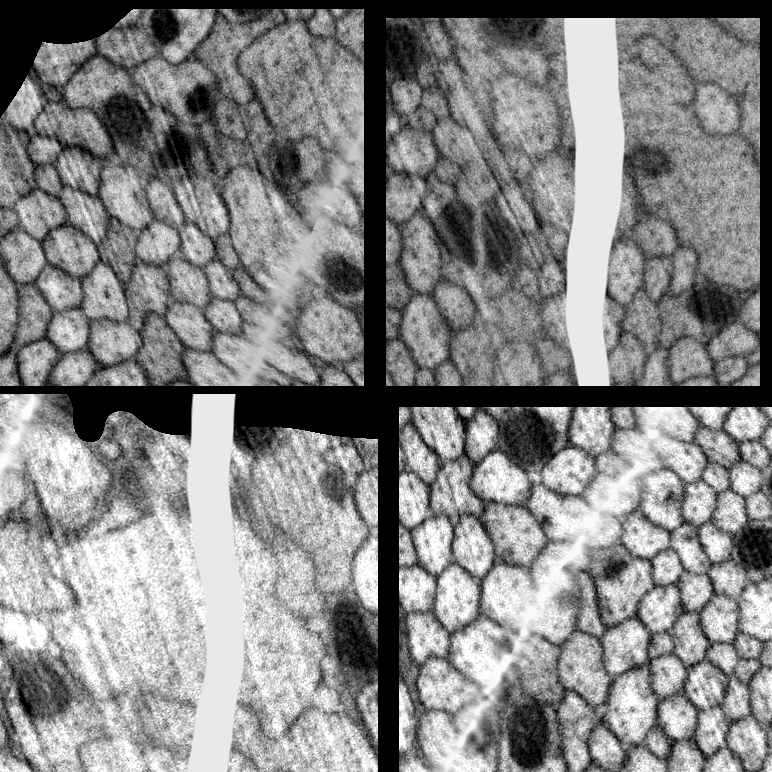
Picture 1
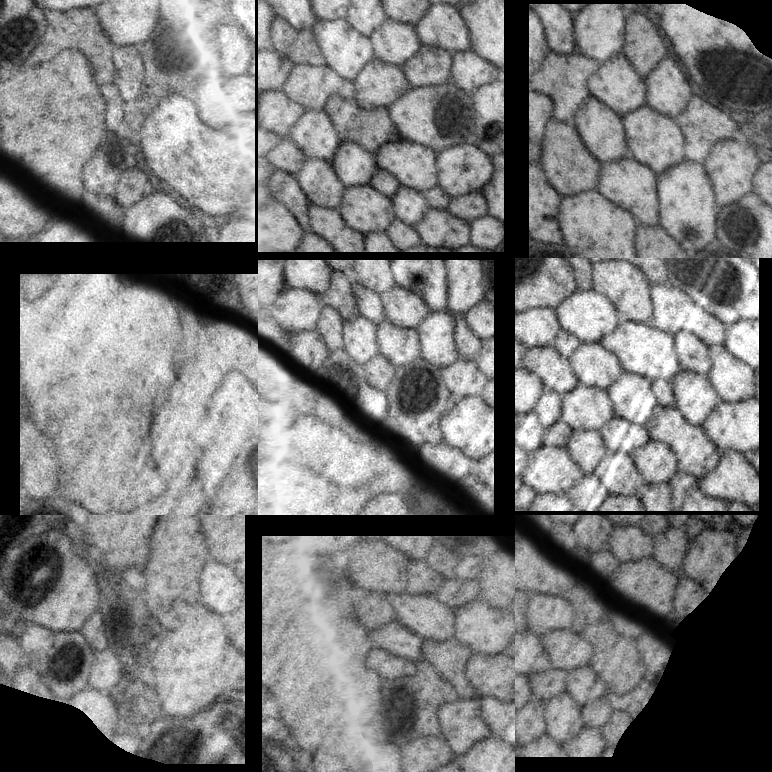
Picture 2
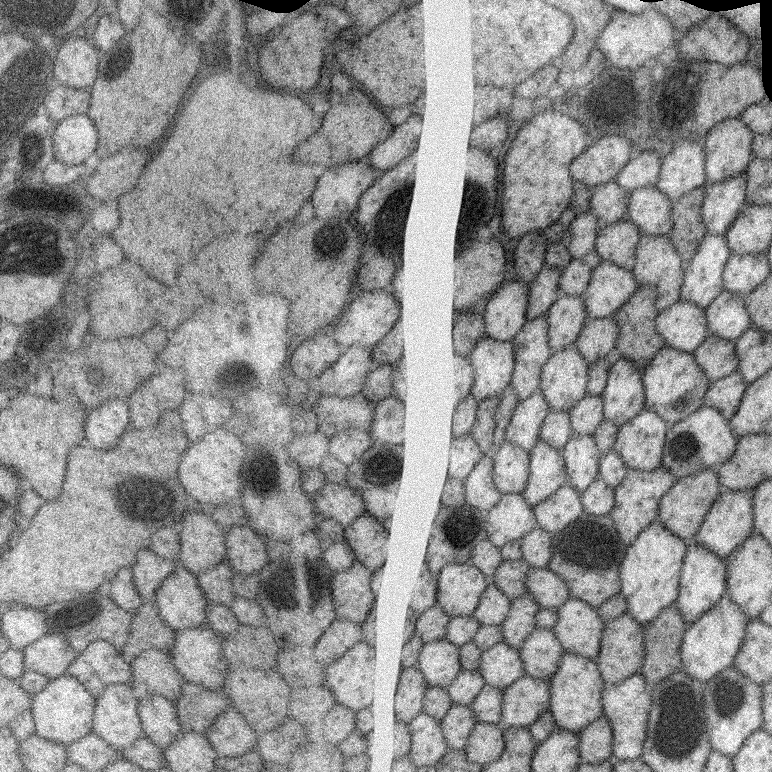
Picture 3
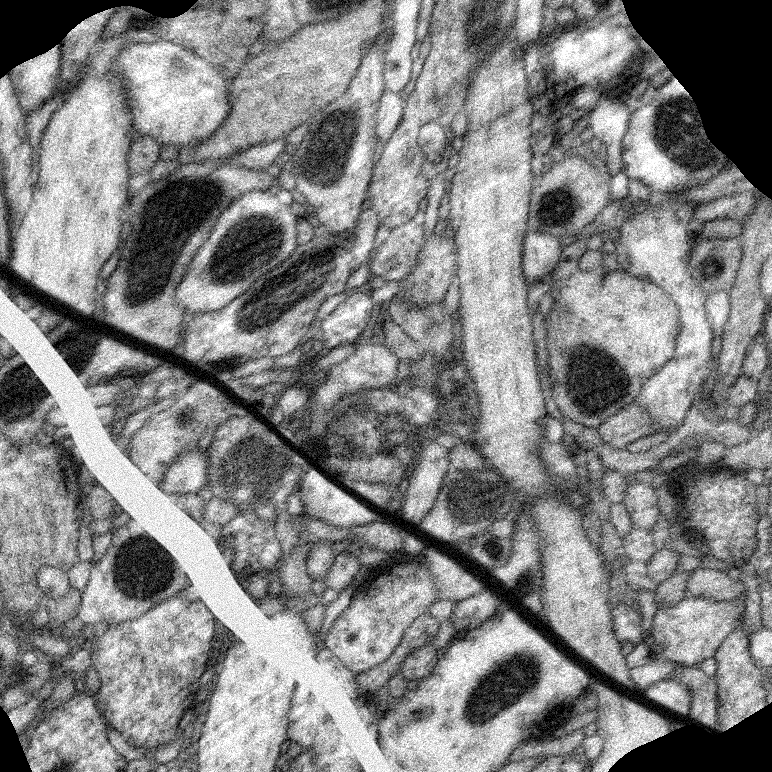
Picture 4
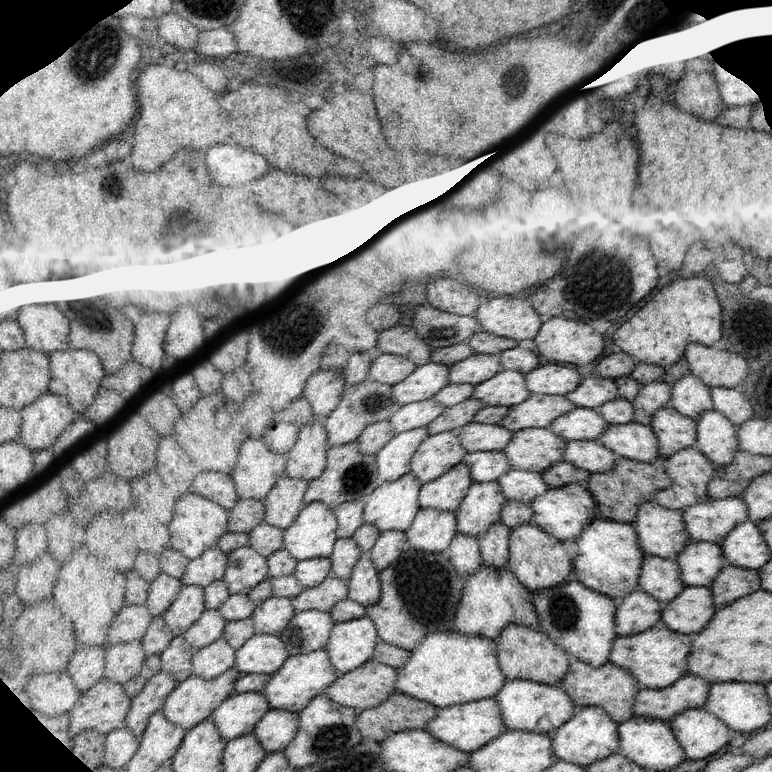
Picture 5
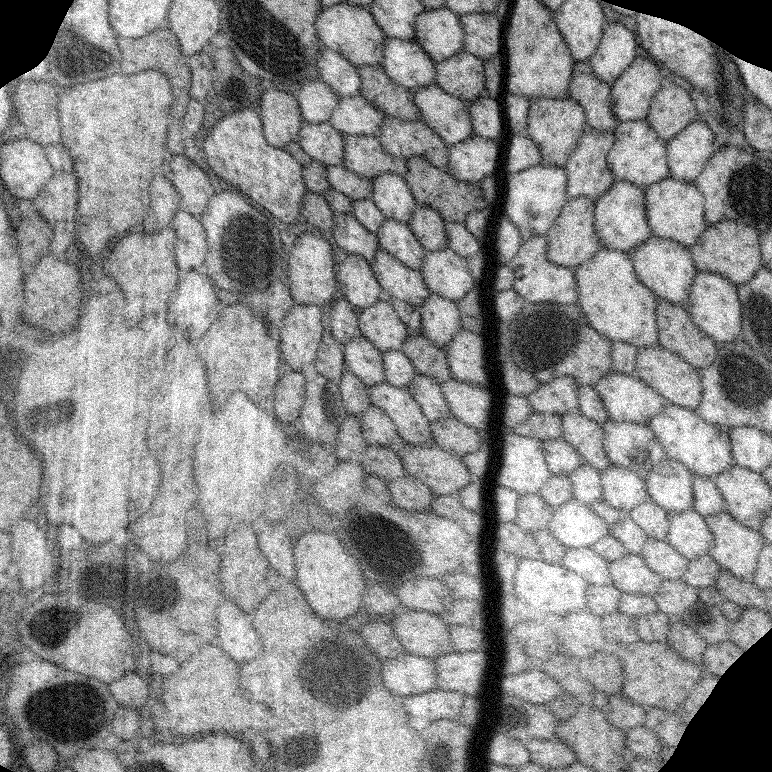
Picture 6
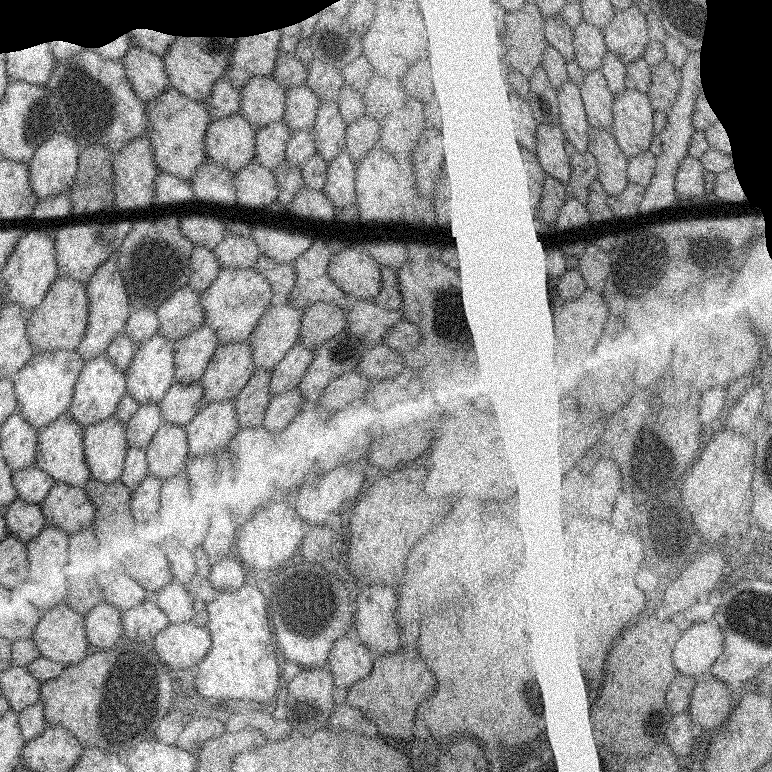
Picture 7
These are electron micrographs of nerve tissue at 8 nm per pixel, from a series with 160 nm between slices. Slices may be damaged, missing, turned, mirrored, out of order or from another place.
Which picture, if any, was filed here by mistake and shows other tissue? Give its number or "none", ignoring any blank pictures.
4

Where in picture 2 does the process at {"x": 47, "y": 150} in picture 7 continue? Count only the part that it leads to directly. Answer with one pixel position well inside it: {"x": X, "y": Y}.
{"x": 689, "y": 207}

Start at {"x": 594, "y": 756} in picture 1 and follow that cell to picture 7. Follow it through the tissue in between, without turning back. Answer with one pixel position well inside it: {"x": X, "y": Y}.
{"x": 143, "y": 73}

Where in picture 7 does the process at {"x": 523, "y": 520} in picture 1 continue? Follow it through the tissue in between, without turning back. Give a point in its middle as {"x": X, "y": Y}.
{"x": 60, "y": 319}

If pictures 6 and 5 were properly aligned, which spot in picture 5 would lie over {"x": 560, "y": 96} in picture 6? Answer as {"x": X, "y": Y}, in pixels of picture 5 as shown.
{"x": 671, "y": 668}

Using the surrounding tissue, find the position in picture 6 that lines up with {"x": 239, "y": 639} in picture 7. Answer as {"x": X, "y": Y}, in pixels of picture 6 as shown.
{"x": 255, "y": 171}

